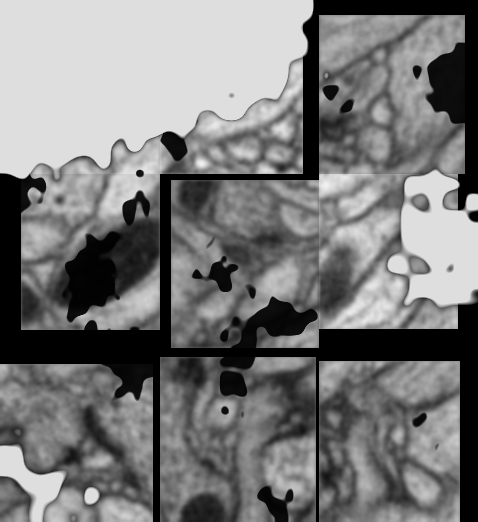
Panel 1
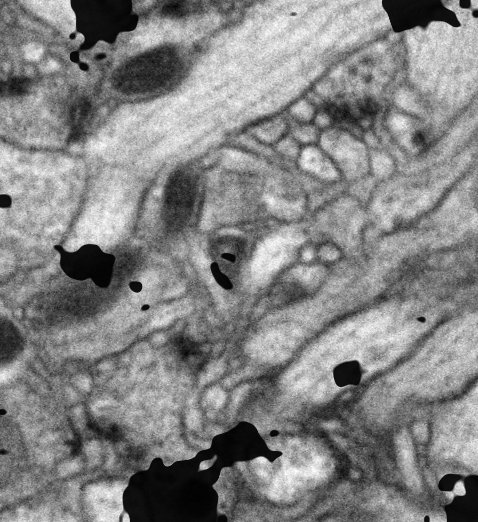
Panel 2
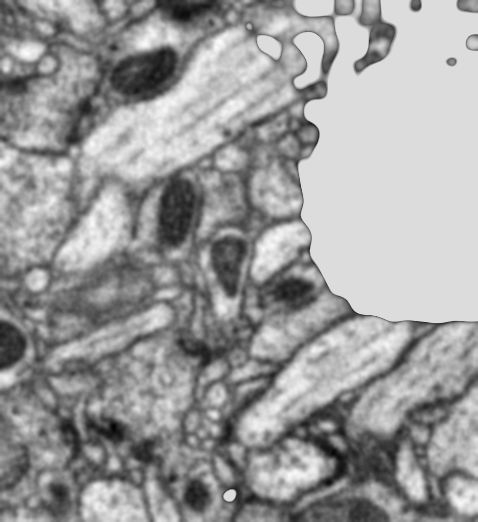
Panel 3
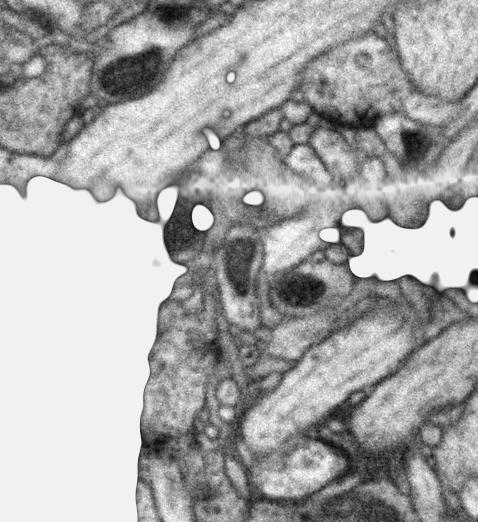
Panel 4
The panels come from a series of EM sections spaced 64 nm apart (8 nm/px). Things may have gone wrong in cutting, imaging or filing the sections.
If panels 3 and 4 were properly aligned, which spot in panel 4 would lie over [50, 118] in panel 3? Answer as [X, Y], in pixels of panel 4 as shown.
[40, 119]

